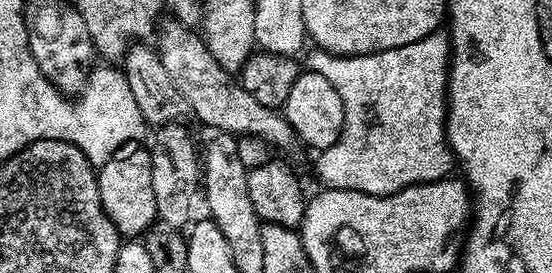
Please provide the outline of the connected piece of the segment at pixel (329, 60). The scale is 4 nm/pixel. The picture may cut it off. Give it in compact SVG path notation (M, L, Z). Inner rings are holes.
M446 34L426 35L421 37L421 41L413 41L413 45L401 45L397 49L385 49L368 55L335 55L332 51L322 49L311 49L311 52L309 51L306 52L306 55L308 54L306 66L310 70L325 77L325 80L333 86L337 83L343 83L343 87L347 87L347 91L342 91L339 94L343 99L344 113L343 127L340 130L339 139L332 147L320 150L317 155L319 160L315 163L315 171L319 174L319 179L323 182L324 188L336 191L360 191L370 195L392 195L401 189L411 187L415 183L432 183L438 179L446 179L452 174L453 156L451 147L447 143L447 73L451 66L451 41Z

